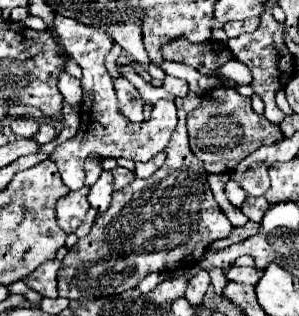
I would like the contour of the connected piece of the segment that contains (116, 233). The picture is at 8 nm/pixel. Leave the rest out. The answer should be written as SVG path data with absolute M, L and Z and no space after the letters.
M194 92L176 100L178 126L164 150L164 166L150 178L136 178L126 188L114 192L110 208L96 216L90 234L80 238L76 248L68 250L58 272L60 296L88 300L120 294L152 272L172 272L196 264L212 240L230 234L232 224L212 196L202 162L188 146L186 114L198 108L198 100L202 98Z

